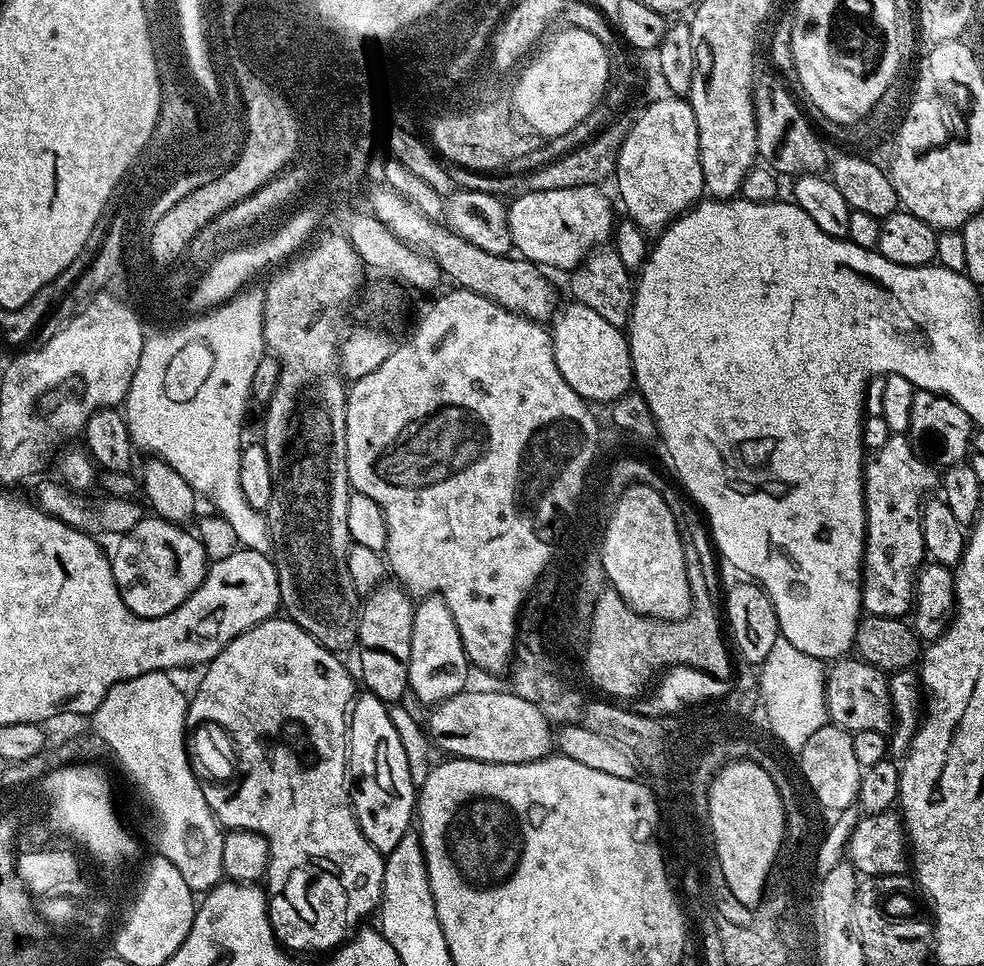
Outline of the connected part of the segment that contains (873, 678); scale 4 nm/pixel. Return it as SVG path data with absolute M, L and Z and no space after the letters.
M841 658L827 669L825 704L828 720L850 733L878 730L887 733L894 721L888 689L888 676L859 658Z

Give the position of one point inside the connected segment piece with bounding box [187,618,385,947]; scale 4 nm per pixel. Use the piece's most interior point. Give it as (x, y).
(285, 701)

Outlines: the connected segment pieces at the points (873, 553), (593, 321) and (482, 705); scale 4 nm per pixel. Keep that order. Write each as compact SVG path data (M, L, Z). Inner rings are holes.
M893 434L886 446L871 453L864 462L864 571L860 603L869 616L907 617L914 607L916 576L926 560L921 508L929 495L927 492L937 487L938 472L908 445L908 438L904 434Z
M567 303L559 305L550 321L554 362L558 362L558 370L562 378L566 378L570 390L577 392L585 402L611 405L612 401L622 398L634 388L627 335L621 329L610 326L610 322L606 322L606 318L601 318L595 310L590 310L590 306Z
M511 690L472 691L460 692L429 711L432 713L428 716L428 724L426 720L426 735L444 754L491 764L521 764L540 760L553 751L554 728L549 717L544 716L538 706L526 702L526 698Z

